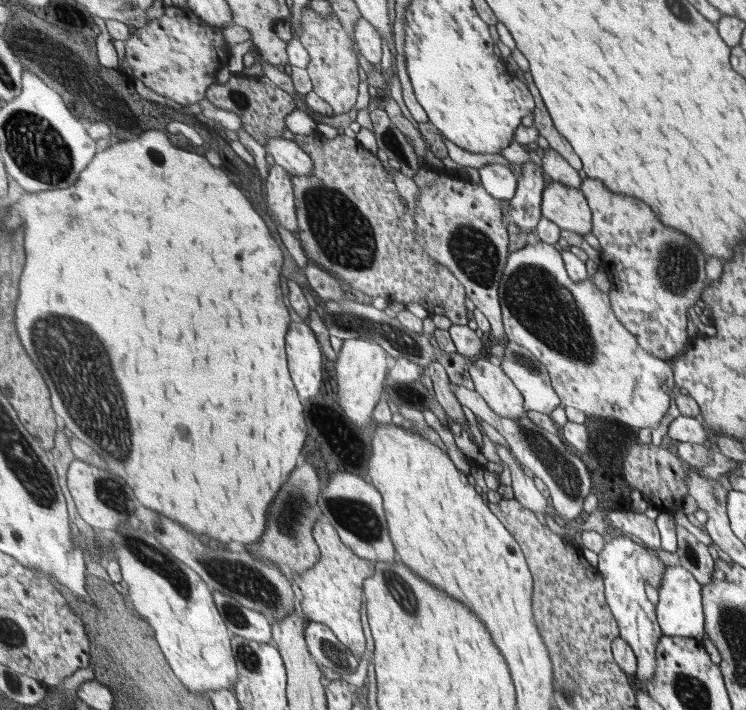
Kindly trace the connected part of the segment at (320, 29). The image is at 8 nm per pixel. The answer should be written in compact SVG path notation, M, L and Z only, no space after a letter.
M305 5L305 7L308 10L303 11L302 32L295 32L294 34L299 34L301 42L311 55L311 62L307 70L312 78L314 91L334 108L336 114L347 114L347 112L353 110L359 98L359 85L361 82L361 78L359 78L359 66L361 66L361 62L359 61L356 44L333 9L332 15L328 19L325 19L321 18L313 8L310 8L308 5Z

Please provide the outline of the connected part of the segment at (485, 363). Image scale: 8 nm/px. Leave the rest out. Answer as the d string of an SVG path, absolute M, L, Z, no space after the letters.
M481 357L472 359L469 372L476 392L483 396L495 413L505 418L524 418L525 398L501 366Z

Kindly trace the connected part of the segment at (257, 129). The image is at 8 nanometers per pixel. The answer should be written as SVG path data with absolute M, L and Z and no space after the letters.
M231 74L226 83L214 84L207 91L206 98L219 108L234 112L244 124L244 130L265 145L269 138L279 138L287 130L285 118L297 108L291 94L281 90L267 76Z

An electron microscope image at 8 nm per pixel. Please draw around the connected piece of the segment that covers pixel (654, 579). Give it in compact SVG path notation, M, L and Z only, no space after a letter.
M625 535L607 539L605 548L598 555L597 568L606 581L606 597L615 619L620 624L622 637L632 646L638 657L637 682L645 688L648 680L656 672L655 646L663 636L660 624L655 620L656 606L647 599L645 586L649 584L657 590L662 584L662 574L666 566L652 549L641 546Z

